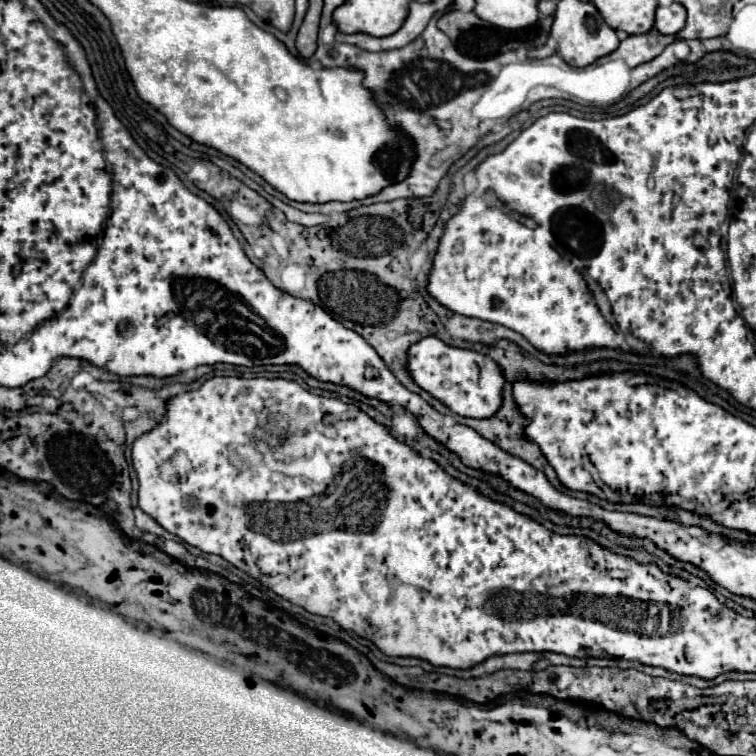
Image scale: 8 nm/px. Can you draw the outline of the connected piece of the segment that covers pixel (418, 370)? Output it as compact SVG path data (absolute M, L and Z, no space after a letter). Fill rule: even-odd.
M425 336L419 342L411 344L407 350L407 370L413 382L429 392L433 398L443 402L447 408L451 408L459 416L469 418L489 418L495 414L501 402L501 390L503 390L503 376L501 368L493 364L493 360L485 354L477 354L473 350L461 350L447 346L435 336ZM469 362L475 362L479 368L479 378L469 382Z

